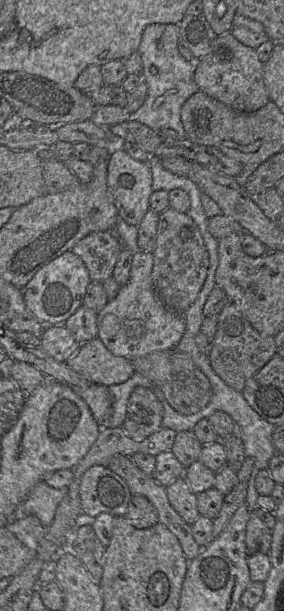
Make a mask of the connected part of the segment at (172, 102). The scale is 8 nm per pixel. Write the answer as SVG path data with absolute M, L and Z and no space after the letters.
M153 23L145 27L138 47L143 62L142 78L147 84L147 96L142 106L133 113L116 105L96 105L89 120L97 126L109 128L124 121L138 121L154 131L164 128L175 130L180 138L187 138L180 111L184 102L199 88L194 80L196 63L183 58L178 50L180 32L178 24Z

